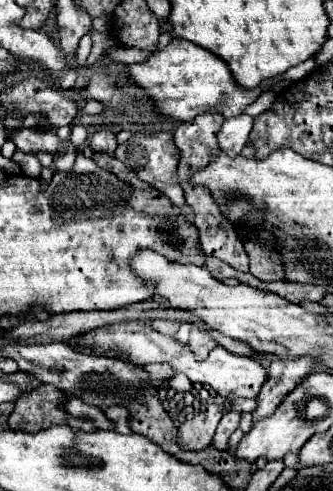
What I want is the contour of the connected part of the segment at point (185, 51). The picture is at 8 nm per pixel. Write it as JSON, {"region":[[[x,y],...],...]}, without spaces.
{"region":[[[172,39],[160,53],[152,55],[144,63],[130,65],[130,77],[140,87],[144,87],[148,97],[156,101],[156,107],[162,115],[180,121],[190,121],[198,113],[206,113],[206,111],[218,111],[224,117],[236,117],[250,103],[256,101],[256,97],[264,91],[264,85],[272,87],[274,93],[280,93],[282,89],[290,87],[290,81],[278,81],[278,83],[262,81],[254,89],[242,89],[236,83],[226,61],[186,39]]]}

